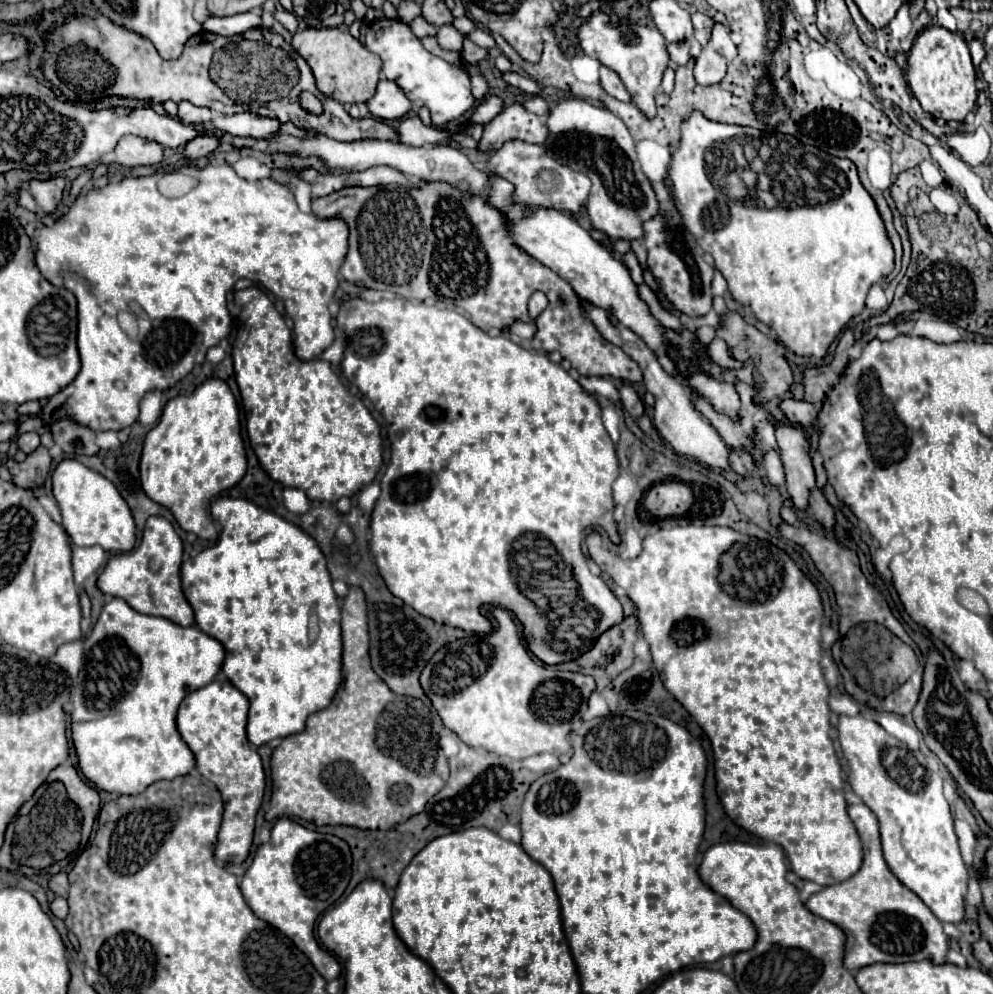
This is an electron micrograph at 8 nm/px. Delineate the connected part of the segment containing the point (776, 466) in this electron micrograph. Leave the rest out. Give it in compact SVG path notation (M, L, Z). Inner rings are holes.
M768 451L768 453L764 453L762 459L764 459L764 469L766 469L768 481L776 487L784 487L784 469L782 469L778 451Z

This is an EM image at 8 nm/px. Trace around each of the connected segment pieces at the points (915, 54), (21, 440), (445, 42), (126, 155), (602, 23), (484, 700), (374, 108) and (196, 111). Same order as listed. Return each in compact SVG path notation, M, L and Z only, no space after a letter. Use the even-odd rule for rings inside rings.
M940 25L926 27L918 33L914 47L908 53L906 81L922 109L946 121L964 121L976 105L976 71L968 45L960 33L952 33Z
M22 433L22 435L18 437L18 447L20 447L26 455L30 455L32 451L36 451L38 445L40 445L40 435L38 435L38 433Z
M442 25L438 29L438 43L442 49L448 49L448 51L456 51L456 53L462 53L462 41L464 41L464 35L460 35L454 25Z
M126 135L118 141L114 149L114 163L122 167L138 167L138 165L158 165L162 161L162 145L138 139L134 135Z
M594 13L588 23L576 29L576 35L586 55L590 55L592 59L598 59L602 65L618 73L628 93L632 95L632 101L638 105L638 109L650 119L656 117L654 97L658 93L662 73L668 67L666 45L664 45L662 35L658 35L654 27L642 27L642 25L630 25L630 23L614 25L608 21L606 13Z
M500 607L492 609L492 615L498 627L488 643L486 635L472 635L456 639L434 653L420 675L424 693L430 697L444 725L470 747L480 747L482 751L510 759L526 759L540 753L552 753L556 757L570 753L568 735L572 731L572 719L594 693L594 679L538 665L524 645L514 615ZM492 659L494 663L490 663ZM536 687L538 713L532 711Z
M382 79L378 83L376 95L370 101L366 101L366 107L378 119L396 121L396 119L402 119L410 111L412 103L410 103L410 99L406 99L404 91L396 83Z
M190 101L178 103L178 119L188 125L206 125L212 119L212 111L206 107L196 107Z

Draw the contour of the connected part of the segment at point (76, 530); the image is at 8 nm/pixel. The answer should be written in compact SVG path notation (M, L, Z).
M64 459L52 473L52 491L62 511L62 527L76 545L100 545L106 551L130 551L136 543L136 525L118 489L100 473L76 459Z

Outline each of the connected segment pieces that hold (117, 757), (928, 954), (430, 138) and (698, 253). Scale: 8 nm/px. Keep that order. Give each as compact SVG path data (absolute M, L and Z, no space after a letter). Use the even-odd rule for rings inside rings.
M110 599L92 633L84 639L84 669L70 697L74 703L72 741L86 779L108 793L138 795L156 781L188 775L196 761L176 729L176 711L188 693L214 681L224 655L222 643L196 625L182 627L166 617L138 613L124 599Z
M848 805L848 815L862 839L864 863L854 877L830 885L806 901L806 907L814 915L832 921L846 933L844 967L848 971L858 971L874 963L910 963L924 959L934 965L946 963L950 937L926 903L888 869L880 847L876 815L866 805Z
M406 117L400 121L400 125L396 127L398 131L398 141L404 145L412 145L412 147L420 147L420 145L436 145L442 143L444 139L450 139L450 133L446 129L434 129L434 127L426 127L422 125L420 117Z
M652 183L652 187L656 191L660 211L658 211L658 215L654 215L652 219L642 223L642 231L644 231L642 241L644 241L644 247L648 251L648 267L656 279L656 283L660 285L662 293L666 295L666 299L678 311L682 311L684 315L690 315L690 317L706 315L712 309L710 281L712 281L714 267L704 261L702 249L698 249L698 247L694 249L692 235L682 225L680 213L672 203L670 189L662 183Z

